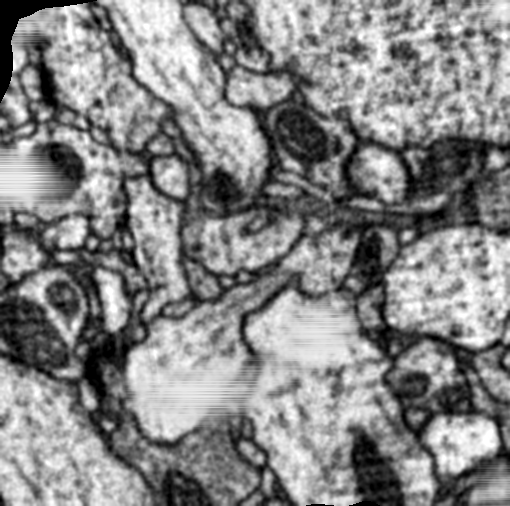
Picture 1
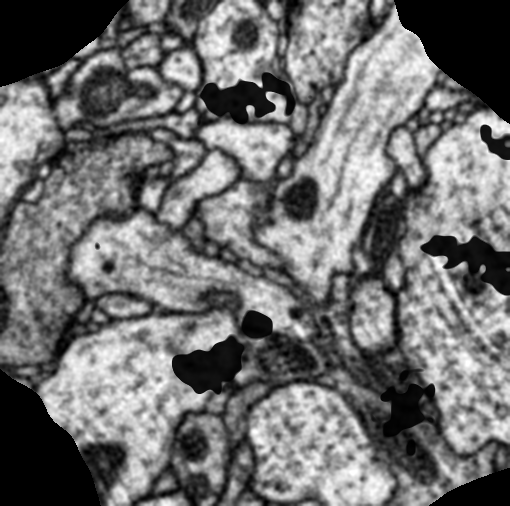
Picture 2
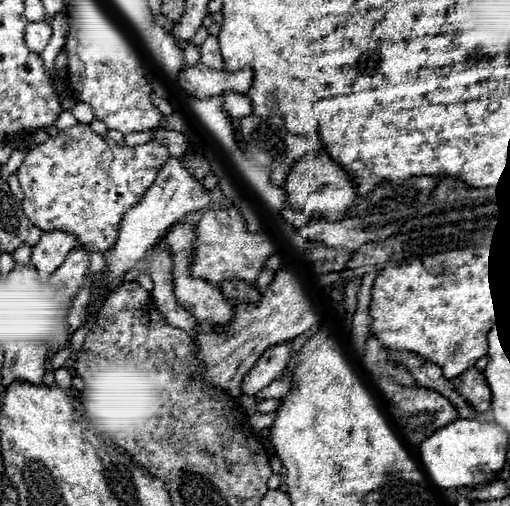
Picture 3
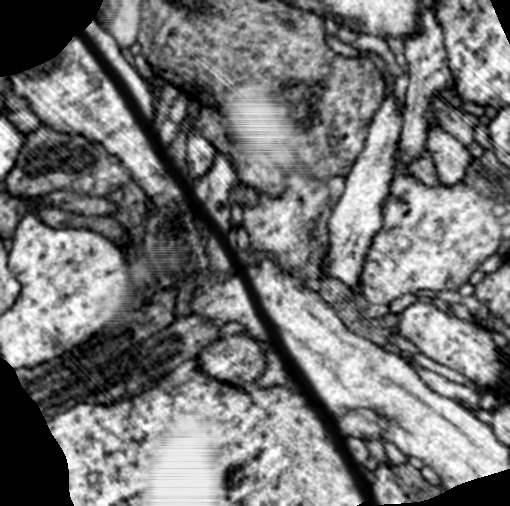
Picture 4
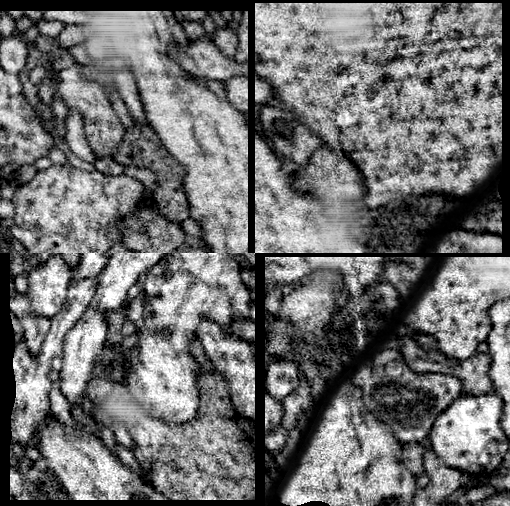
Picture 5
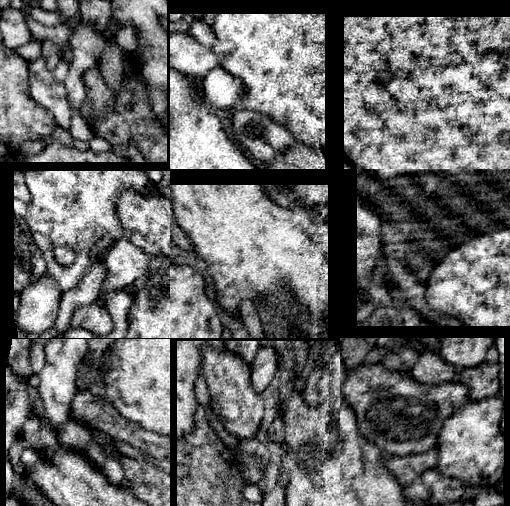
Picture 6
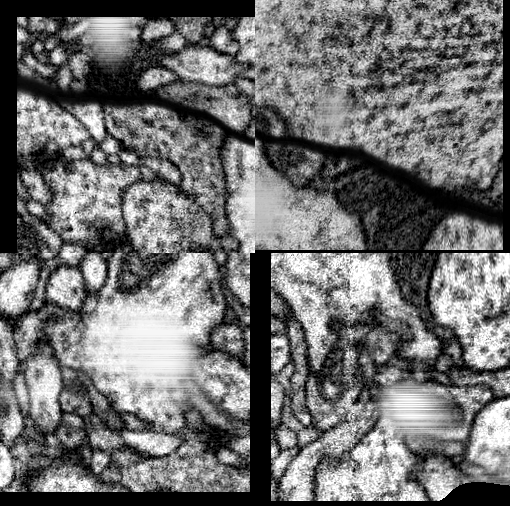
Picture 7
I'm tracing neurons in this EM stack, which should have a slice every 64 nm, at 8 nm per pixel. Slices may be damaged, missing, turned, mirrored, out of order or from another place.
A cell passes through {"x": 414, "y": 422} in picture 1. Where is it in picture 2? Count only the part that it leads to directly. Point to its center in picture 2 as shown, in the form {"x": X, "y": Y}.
{"x": 167, "y": 483}

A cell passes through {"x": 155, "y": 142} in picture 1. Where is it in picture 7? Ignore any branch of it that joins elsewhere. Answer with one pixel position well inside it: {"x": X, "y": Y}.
{"x": 165, "y": 169}

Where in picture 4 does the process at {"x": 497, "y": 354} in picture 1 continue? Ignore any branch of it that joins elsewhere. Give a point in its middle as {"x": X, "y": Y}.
{"x": 4, "y": 211}

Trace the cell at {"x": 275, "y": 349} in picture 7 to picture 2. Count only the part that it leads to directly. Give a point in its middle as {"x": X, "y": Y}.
{"x": 126, "y": 306}

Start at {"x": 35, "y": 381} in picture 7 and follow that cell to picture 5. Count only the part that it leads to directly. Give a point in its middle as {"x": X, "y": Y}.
{"x": 139, "y": 253}

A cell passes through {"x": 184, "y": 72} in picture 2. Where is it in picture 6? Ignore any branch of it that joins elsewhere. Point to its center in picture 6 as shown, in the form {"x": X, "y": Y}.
{"x": 38, "y": 309}

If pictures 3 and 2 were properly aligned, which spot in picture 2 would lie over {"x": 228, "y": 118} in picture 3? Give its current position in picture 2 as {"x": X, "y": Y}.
{"x": 387, "y": 178}

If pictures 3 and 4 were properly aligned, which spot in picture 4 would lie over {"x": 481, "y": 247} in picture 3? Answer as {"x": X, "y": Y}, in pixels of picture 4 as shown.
{"x": 55, "y": 359}

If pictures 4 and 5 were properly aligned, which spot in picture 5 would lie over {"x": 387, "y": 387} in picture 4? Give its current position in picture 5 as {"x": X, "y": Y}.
{"x": 168, "y": 95}

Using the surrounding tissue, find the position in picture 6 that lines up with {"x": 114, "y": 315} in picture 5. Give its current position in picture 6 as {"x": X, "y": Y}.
{"x": 109, "y": 322}

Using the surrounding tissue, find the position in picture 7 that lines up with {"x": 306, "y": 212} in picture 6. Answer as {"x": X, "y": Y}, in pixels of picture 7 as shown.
{"x": 316, "y": 182}

